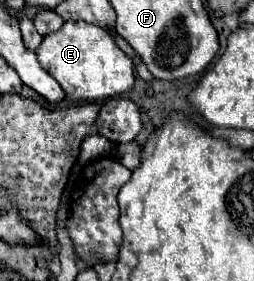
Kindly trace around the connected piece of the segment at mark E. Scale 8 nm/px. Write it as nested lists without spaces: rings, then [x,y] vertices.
[[[69,20],[61,30],[43,38],[35,50],[43,70],[47,70],[63,88],[67,100],[101,100],[123,94],[133,88],[133,62],[115,44],[115,40],[103,28],[83,22]]]

